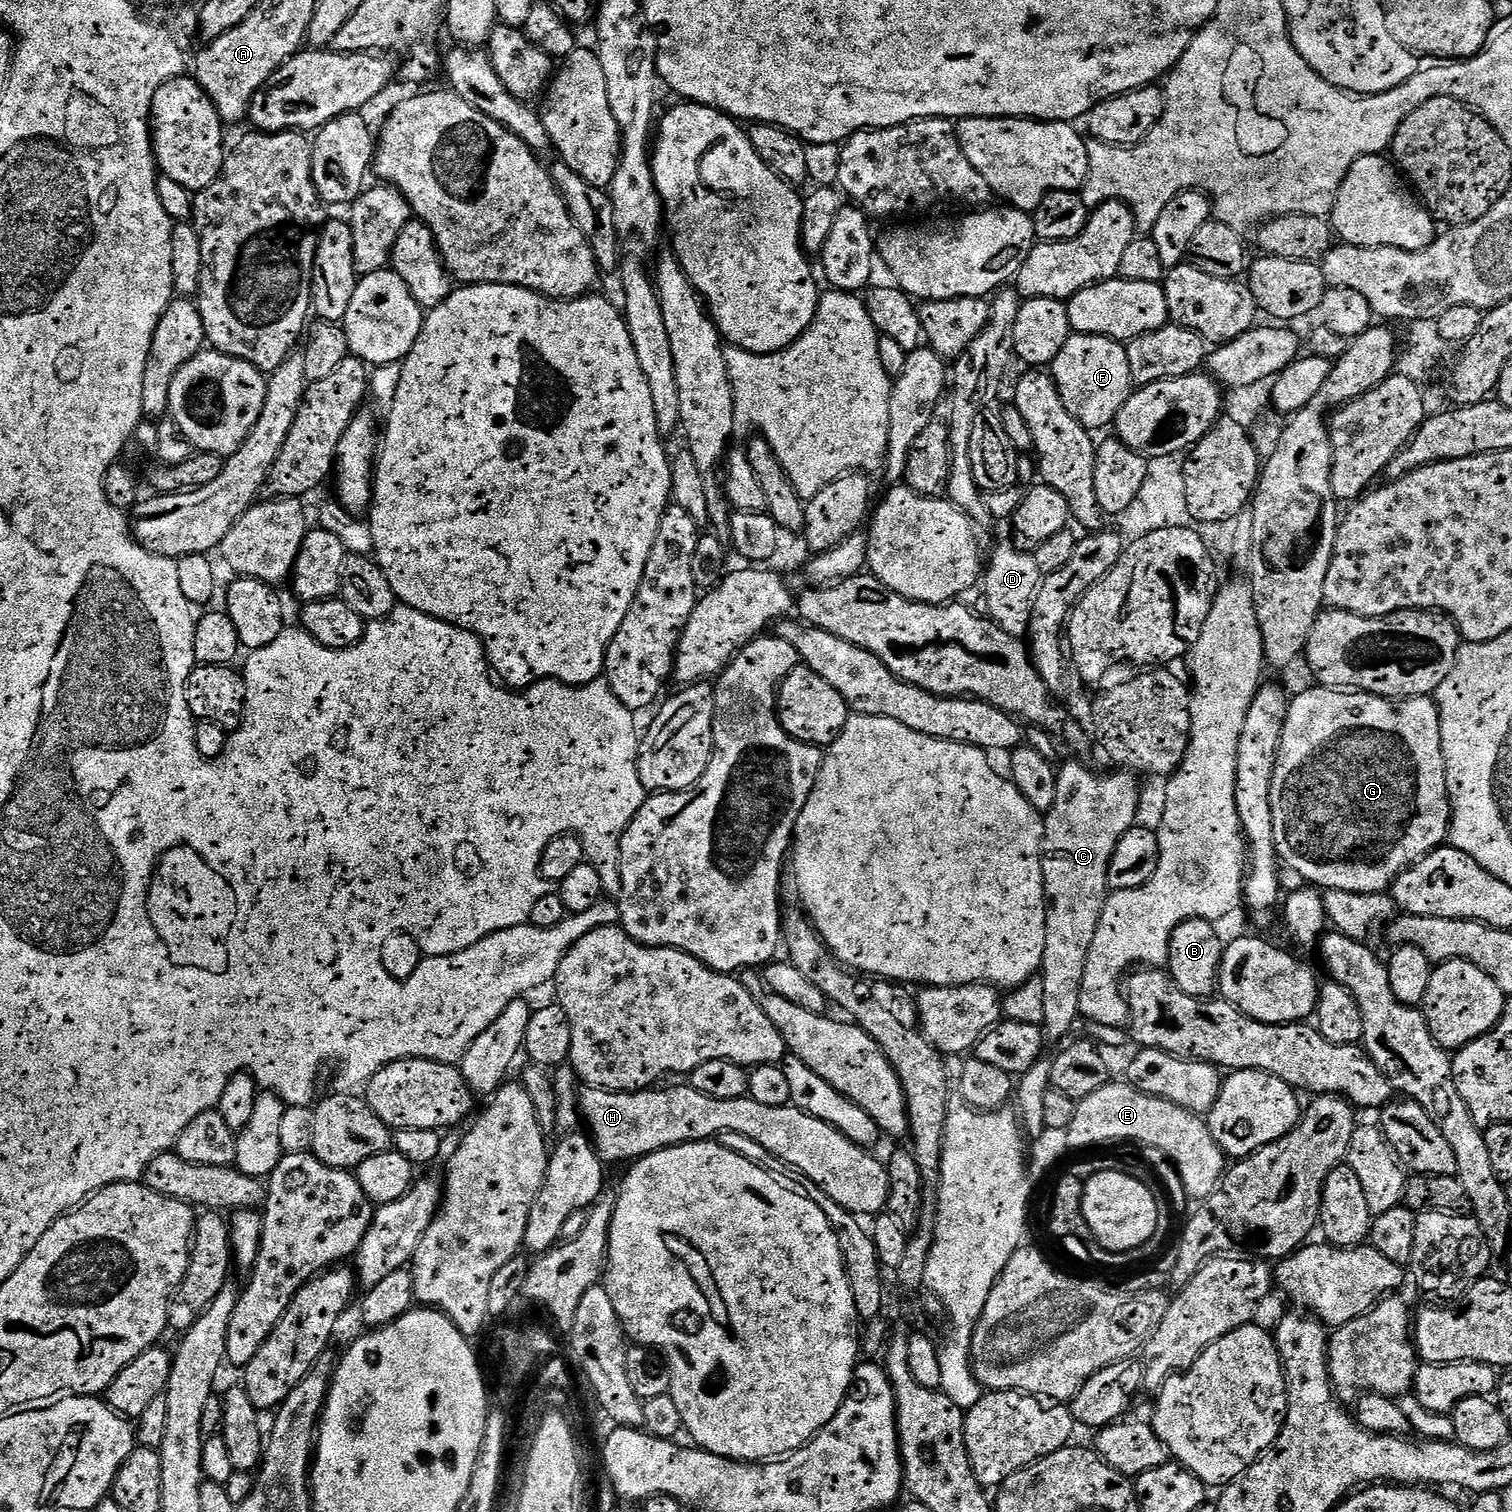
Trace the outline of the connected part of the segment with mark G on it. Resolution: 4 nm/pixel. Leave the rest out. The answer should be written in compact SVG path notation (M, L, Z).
M1311 686L1305 692L1300 692L1291 697L1288 713L1286 714L1286 726L1282 730L1282 742L1278 750L1278 762L1274 766L1274 778L1270 786L1270 810L1274 813L1274 846L1276 855L1281 861L1284 860L1301 876L1302 881L1315 886L1320 890L1333 888L1334 890L1350 890L1358 894L1378 894L1388 892L1392 884L1409 868L1411 864L1417 864L1426 854L1430 854L1436 848L1441 847L1448 840L1448 828L1452 825L1452 803L1448 797L1448 783L1446 782L1446 766L1442 758L1442 730L1440 729L1440 709L1436 706L1435 699L1427 696L1410 696L1406 700L1387 700L1385 696L1371 696L1368 692L1355 690L1337 690L1323 686Z

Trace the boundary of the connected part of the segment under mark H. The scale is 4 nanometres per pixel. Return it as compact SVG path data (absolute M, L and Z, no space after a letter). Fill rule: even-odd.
M687 1083L677 1088L653 1086L642 1088L638 1092L607 1092L601 1088L580 1088L580 1118L592 1147L600 1155L605 1165L624 1164L641 1160L651 1152L663 1148L673 1148L676 1144L692 1144L696 1140L711 1140L727 1132L743 1134L750 1138L762 1150L769 1152L775 1160L786 1162L788 1167L796 1168L804 1175L805 1180L814 1182L838 1206L842 1206L857 1217L875 1217L888 1207L888 1169L883 1159L872 1156L869 1149L858 1146L846 1138L834 1126L806 1114L801 1108L791 1106L761 1106L750 1097L742 1098L706 1098L698 1090L694 1090Z

